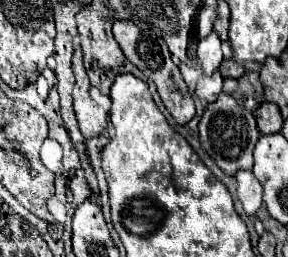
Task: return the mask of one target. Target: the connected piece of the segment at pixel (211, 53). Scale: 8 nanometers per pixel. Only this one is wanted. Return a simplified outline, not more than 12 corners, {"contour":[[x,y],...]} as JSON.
{"contour":[[209,33],[197,47],[205,75],[213,75],[221,61],[221,41]]}

